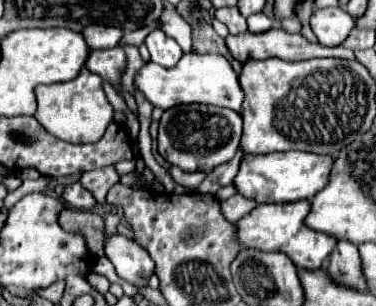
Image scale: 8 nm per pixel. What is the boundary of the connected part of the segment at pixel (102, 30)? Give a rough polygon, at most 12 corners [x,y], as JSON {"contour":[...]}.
{"contour":[[88,25],[82,31],[92,49],[116,47],[120,27]]}

